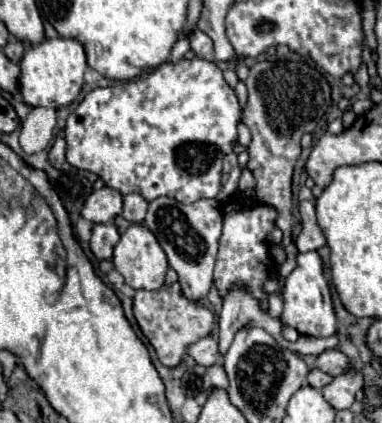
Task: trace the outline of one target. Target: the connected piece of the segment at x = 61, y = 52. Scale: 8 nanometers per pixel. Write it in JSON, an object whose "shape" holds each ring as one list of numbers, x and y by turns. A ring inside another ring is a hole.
{"shape":[[44,39,38,45,26,47,22,59,20,59,20,77,18,77,18,91,22,95,22,101,30,107,66,107,70,105,82,85,84,85,84,71,86,71,86,53,84,47,74,39]]}

